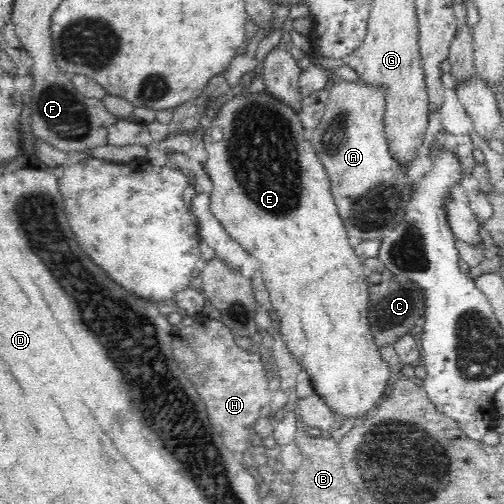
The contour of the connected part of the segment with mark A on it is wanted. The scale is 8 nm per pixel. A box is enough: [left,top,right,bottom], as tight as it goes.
[310,81,412,248]

